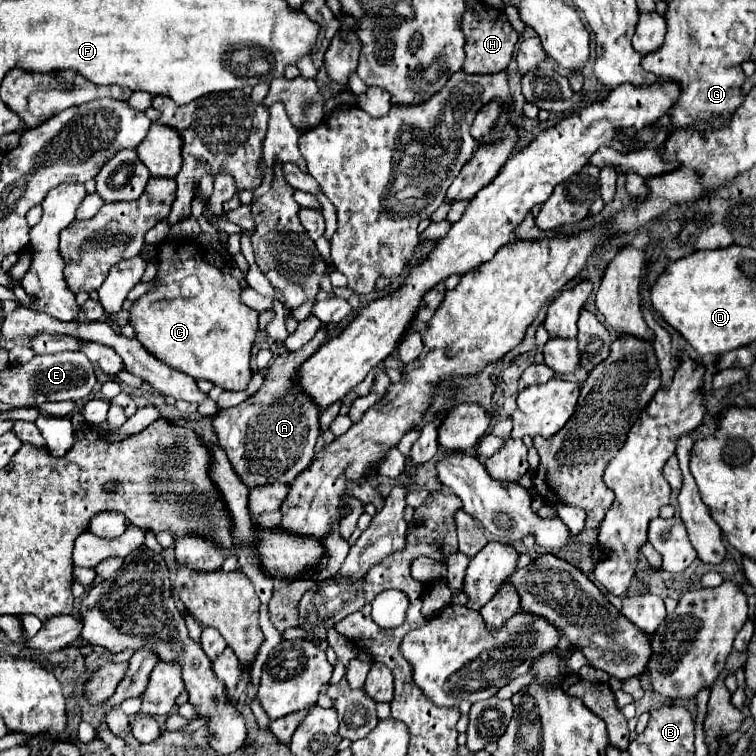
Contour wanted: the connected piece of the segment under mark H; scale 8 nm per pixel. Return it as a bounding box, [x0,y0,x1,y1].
[463,1,519,75]

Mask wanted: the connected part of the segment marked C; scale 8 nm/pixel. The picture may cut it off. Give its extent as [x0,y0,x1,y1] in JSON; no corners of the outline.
[129,237,257,391]

